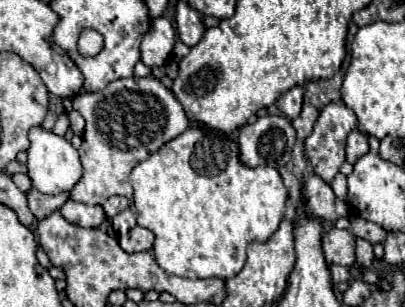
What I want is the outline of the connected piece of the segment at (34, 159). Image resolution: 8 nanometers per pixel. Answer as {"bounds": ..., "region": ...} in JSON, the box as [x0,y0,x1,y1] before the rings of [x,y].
{"bounds":[28,127,82,195],"region":[[[34,127],[30,131],[30,149],[28,153],[28,177],[32,179],[32,187],[40,193],[58,195],[64,191],[72,191],[76,181],[82,177],[82,165],[78,159],[78,151],[64,137],[54,135],[52,131],[44,131],[42,127]]]}

